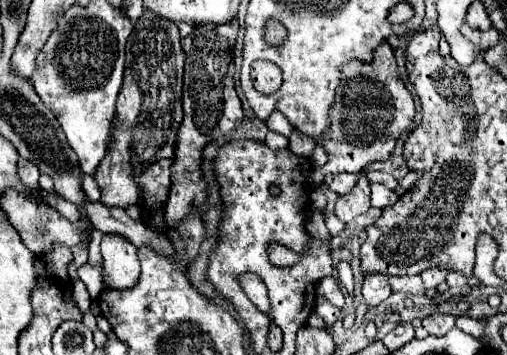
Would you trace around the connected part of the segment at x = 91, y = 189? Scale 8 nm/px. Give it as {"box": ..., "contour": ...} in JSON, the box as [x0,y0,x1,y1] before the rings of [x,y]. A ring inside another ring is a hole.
{"box":[82,177,100,203],"contour":[[[84,177],[84,181],[82,181],[82,187],[84,187],[84,193],[86,193],[86,199],[90,201],[90,203],[96,203],[98,199],[100,199],[100,187],[98,187],[98,183],[92,179],[92,177]]]}

